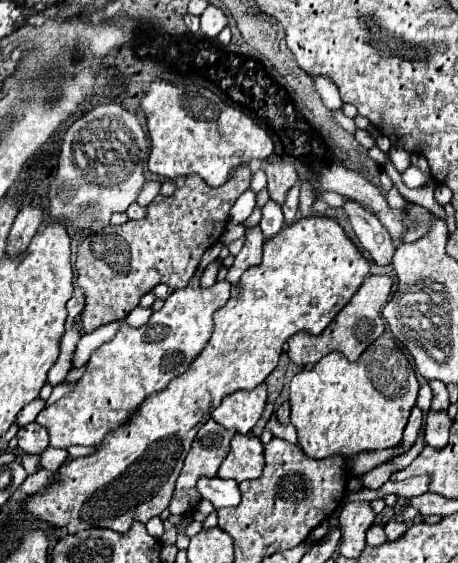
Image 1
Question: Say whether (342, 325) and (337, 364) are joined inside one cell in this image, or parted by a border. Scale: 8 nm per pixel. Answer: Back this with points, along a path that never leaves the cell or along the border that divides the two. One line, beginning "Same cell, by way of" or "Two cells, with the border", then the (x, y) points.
Two cells, with the border (303, 368), (315, 365), (325, 355), (330, 355), (334, 352), (339, 352), (348, 360), (355, 362), (360, 359), (363, 351), (366, 351), (381, 335)

